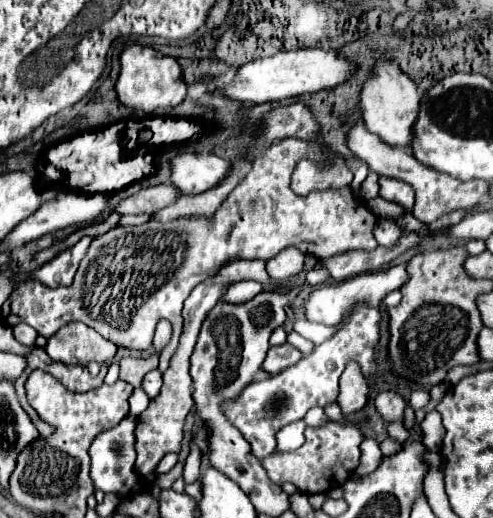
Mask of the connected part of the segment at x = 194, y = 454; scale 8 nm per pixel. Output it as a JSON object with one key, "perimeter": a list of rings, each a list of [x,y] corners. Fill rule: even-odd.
{"perimeter":[[[191,440],[191,452],[189,452],[187,460],[185,460],[185,470],[183,470],[185,482],[195,482],[195,480],[199,480],[199,474],[201,474],[201,462],[203,462],[201,452],[197,450],[197,444]]]}

